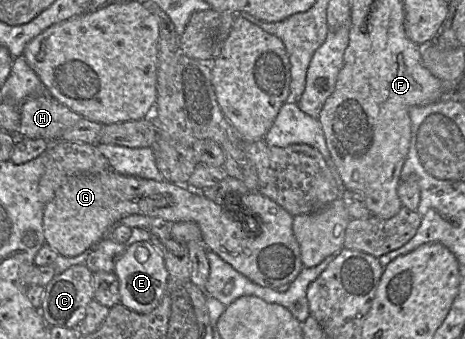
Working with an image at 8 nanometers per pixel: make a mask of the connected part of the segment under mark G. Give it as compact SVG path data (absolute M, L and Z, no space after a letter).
M113 169L94 174L75 175L62 184L53 199L43 207L44 246L60 256L75 257L107 237L107 234L120 224L119 221L123 217L133 214L161 219L168 223L185 221L196 223L208 251L218 255L238 273L261 287L278 289L290 285L303 268L300 248L292 230L293 217L259 191L248 192L237 197L236 202L229 207L223 207L187 186L125 176Z

